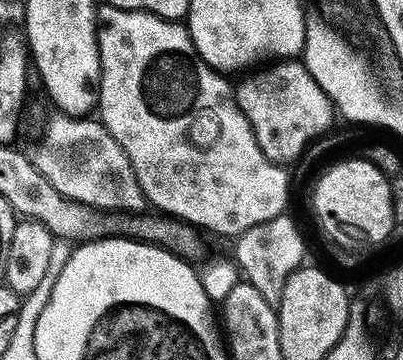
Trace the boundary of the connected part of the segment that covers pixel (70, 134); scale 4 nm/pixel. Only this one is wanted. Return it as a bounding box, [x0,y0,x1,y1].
[29,111,148,214]

